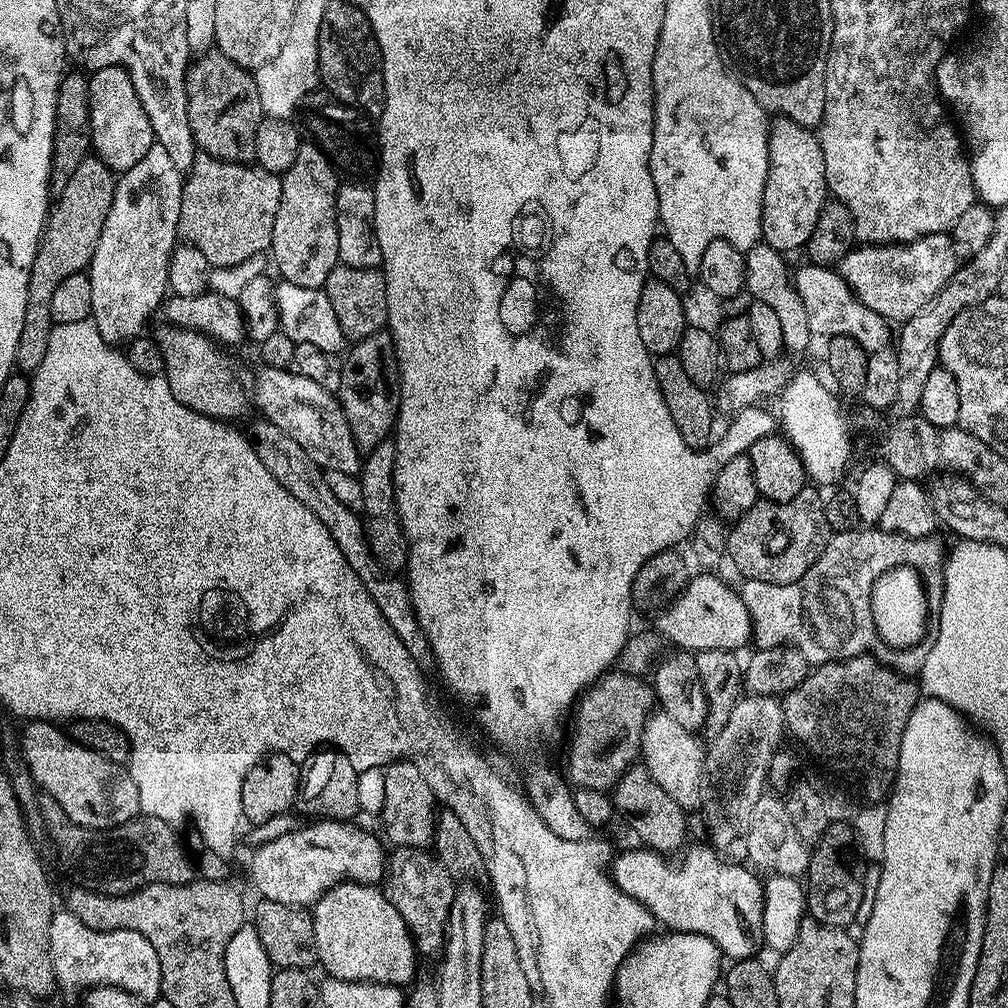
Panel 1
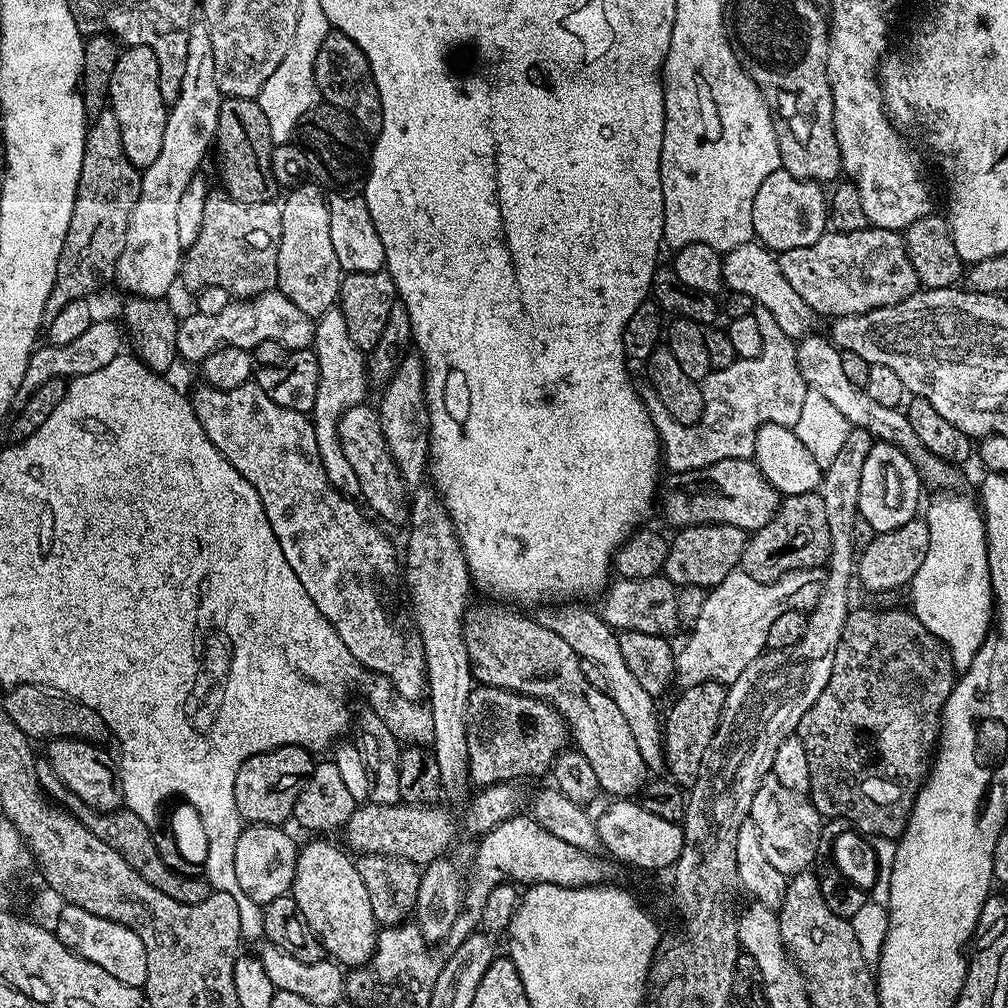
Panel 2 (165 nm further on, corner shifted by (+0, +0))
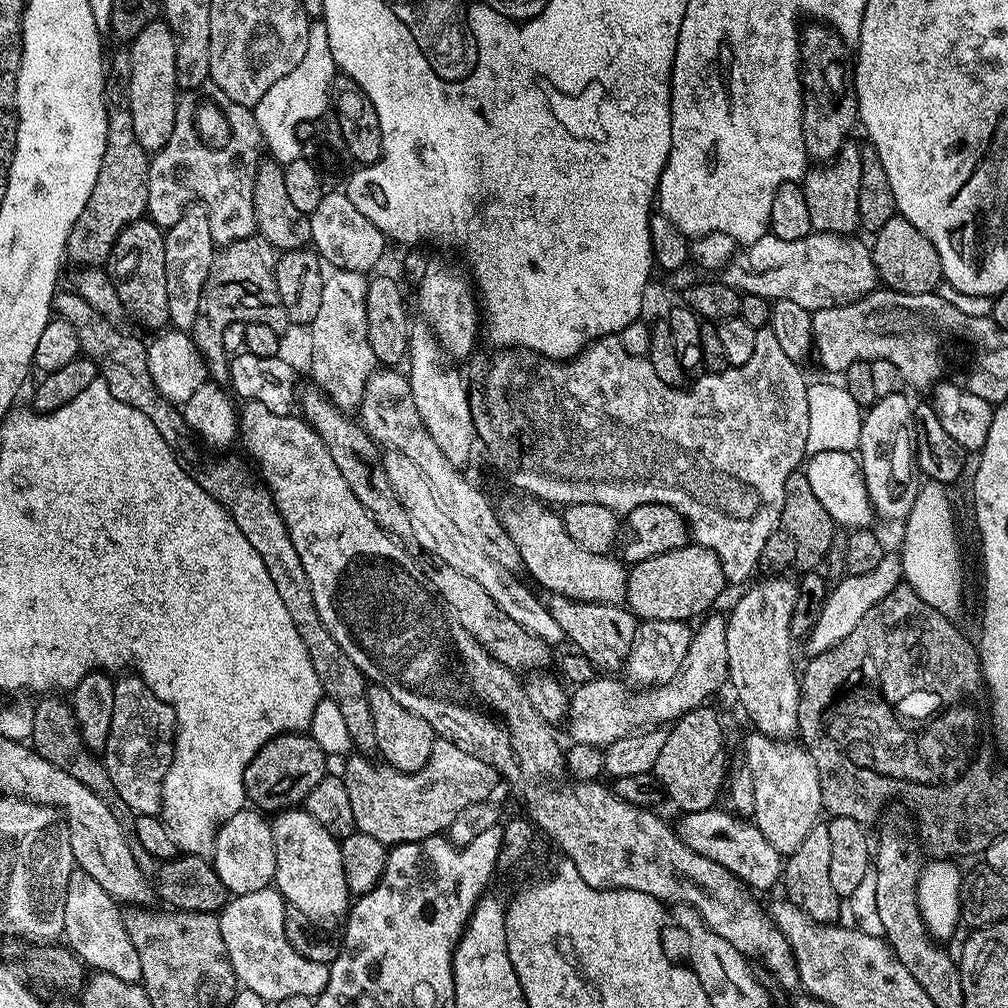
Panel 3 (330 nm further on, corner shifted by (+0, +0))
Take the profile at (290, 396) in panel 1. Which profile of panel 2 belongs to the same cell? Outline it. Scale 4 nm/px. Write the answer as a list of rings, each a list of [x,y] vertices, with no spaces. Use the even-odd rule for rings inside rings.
[[[365,402],[344,411],[340,417],[340,441],[350,466],[354,466],[354,474],[358,474],[363,503],[369,509],[372,507],[381,516],[381,521],[389,520],[390,523],[396,524],[399,520],[407,521],[410,516],[406,507],[406,485],[386,446],[379,411],[373,405],[371,408],[370,404]]]

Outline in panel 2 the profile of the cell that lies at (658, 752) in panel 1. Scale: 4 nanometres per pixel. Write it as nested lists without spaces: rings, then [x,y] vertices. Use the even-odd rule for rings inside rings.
[[[560,602],[555,606],[544,606],[538,613],[538,619],[542,626],[554,630],[558,638],[564,639],[570,645],[570,650],[574,650],[574,654],[580,656],[581,661],[594,663],[603,669],[609,683],[608,697],[612,699],[614,706],[618,706],[618,710],[622,710],[626,722],[630,722],[630,731],[634,733],[634,743],[638,745],[642,758],[650,766],[663,765],[664,733],[661,731],[661,713],[656,713],[657,701],[642,687],[642,682],[634,678],[630,666],[626,666],[626,658],[622,658],[617,629],[610,627],[600,616],[599,611],[592,609],[591,612],[590,609],[583,608],[584,606],[580,602]]]

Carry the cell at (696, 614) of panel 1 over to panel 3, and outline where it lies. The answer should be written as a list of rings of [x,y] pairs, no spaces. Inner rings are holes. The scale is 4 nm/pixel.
[[[516,498],[520,500],[504,500],[498,504],[500,525],[504,527],[506,534],[510,536],[510,542],[520,555],[520,563],[524,570],[545,588],[545,593],[565,596],[571,600],[582,602],[598,602],[599,604],[620,604],[628,594],[628,568],[615,555],[603,552],[591,552],[582,546],[570,534],[566,534],[564,521],[556,516],[547,503],[535,498]]]

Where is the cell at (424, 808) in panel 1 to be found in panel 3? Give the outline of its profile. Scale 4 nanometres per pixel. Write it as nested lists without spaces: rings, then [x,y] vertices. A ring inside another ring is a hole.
[[[75,290],[57,291],[54,312],[59,319],[74,326],[81,353],[95,362],[99,379],[110,386],[110,394],[114,394],[118,402],[126,402],[134,406],[134,410],[142,410],[142,414],[146,414],[146,418],[154,422],[158,434],[166,438],[166,446],[184,471],[198,482],[198,486],[202,486],[202,490],[206,490],[206,494],[210,494],[222,507],[228,509],[238,530],[242,530],[250,546],[258,550],[258,558],[266,562],[270,582],[274,582],[274,590],[278,590],[278,598],[282,598],[282,606],[286,606],[286,614],[290,614],[290,622],[294,622],[298,638],[302,638],[302,643],[306,645],[306,654],[310,654],[314,674],[318,674],[321,693],[327,699],[338,702],[338,710],[342,710],[342,719],[346,721],[346,730],[350,730],[353,749],[360,754],[375,753],[374,720],[370,718],[366,677],[358,670],[358,666],[354,666],[354,662],[350,662],[346,650],[342,650],[342,646],[338,646],[338,642],[330,638],[330,630],[322,626],[322,618],[318,618],[318,606],[314,606],[314,594],[310,594],[310,578],[306,578],[306,570],[302,570],[302,558],[298,558],[298,550],[294,550],[294,542],[290,542],[290,534],[264,481],[253,473],[252,477],[236,456],[224,457],[222,464],[218,460],[204,460],[200,453],[201,445],[190,435],[181,409],[156,391],[148,369],[145,341],[140,341],[136,336],[127,336],[120,326],[99,313]]]

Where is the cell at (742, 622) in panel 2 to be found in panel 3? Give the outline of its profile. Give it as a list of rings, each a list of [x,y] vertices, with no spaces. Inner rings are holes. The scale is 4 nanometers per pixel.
[[[709,615],[703,621],[704,625],[693,631],[692,641],[689,646],[689,653],[686,654],[685,661],[676,677],[665,684],[658,684],[649,687],[647,690],[630,690],[627,692],[616,680],[611,680],[611,675],[604,674],[601,678],[595,678],[585,684],[577,684],[571,689],[570,699],[568,701],[568,715],[566,725],[568,732],[572,735],[570,738],[572,744],[594,744],[597,746],[607,746],[620,740],[624,736],[631,736],[637,730],[644,730],[647,724],[671,725],[673,722],[685,716],[691,708],[701,707],[705,703],[707,696],[712,696],[728,680],[728,659],[726,658],[726,628],[725,617]]]

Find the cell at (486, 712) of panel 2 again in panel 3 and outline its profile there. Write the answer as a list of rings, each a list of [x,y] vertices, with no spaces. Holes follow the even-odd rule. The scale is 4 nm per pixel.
[[[443,738],[436,739],[428,764],[417,772],[400,772],[391,764],[371,764],[368,760],[364,754],[349,755],[343,761],[342,779],[350,796],[356,831],[370,834],[386,846],[447,833],[450,822],[458,818],[458,810],[488,800],[498,781],[496,769],[482,757]]]

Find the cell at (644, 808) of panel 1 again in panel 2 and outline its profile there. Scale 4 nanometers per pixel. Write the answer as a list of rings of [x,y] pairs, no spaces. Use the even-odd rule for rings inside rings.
[[[473,603],[464,613],[464,641],[472,663],[473,677],[481,685],[490,688],[509,688],[511,692],[548,701],[568,723],[571,739],[574,744],[576,740],[575,747],[589,760],[601,789],[605,793],[609,792],[609,797],[612,798],[635,797],[650,780],[650,765],[644,761],[638,745],[634,743],[634,733],[630,731],[630,722],[626,722],[622,710],[614,706],[607,691],[592,686],[586,680],[580,656],[574,654],[570,645],[564,639],[558,638],[554,630],[542,626],[539,619],[532,617],[531,620],[520,612],[510,612],[506,609],[509,607],[487,603]]]

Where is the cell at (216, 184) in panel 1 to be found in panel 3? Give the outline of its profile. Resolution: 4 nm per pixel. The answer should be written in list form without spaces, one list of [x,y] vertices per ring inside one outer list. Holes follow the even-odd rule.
[[[256,234],[225,243],[221,248],[224,249],[212,257],[206,286],[202,286],[202,298],[198,298],[198,318],[194,318],[190,332],[203,355],[208,378],[222,386],[230,382],[228,353],[222,342],[222,330],[226,330],[230,322],[265,324],[281,336],[292,323],[278,292],[277,249]]]

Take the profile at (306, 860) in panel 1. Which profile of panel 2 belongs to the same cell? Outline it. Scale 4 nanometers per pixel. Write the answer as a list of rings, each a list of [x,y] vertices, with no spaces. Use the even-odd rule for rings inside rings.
[[[248,824],[241,831],[238,846],[234,849],[234,874],[238,874],[238,883],[261,906],[274,902],[279,896],[289,895],[296,881],[298,844],[284,830],[274,824]]]

